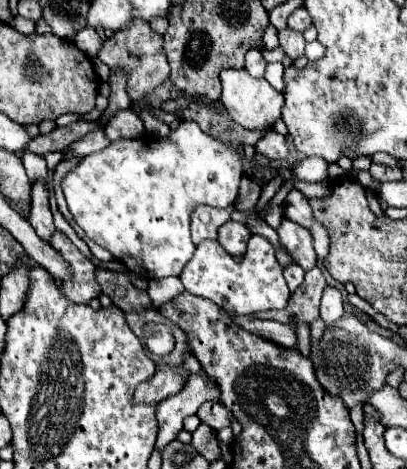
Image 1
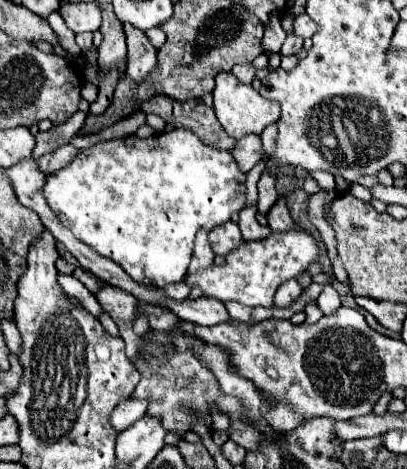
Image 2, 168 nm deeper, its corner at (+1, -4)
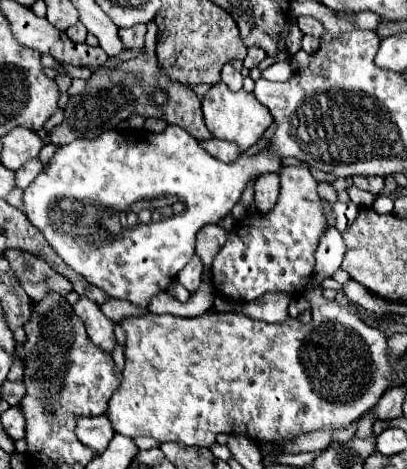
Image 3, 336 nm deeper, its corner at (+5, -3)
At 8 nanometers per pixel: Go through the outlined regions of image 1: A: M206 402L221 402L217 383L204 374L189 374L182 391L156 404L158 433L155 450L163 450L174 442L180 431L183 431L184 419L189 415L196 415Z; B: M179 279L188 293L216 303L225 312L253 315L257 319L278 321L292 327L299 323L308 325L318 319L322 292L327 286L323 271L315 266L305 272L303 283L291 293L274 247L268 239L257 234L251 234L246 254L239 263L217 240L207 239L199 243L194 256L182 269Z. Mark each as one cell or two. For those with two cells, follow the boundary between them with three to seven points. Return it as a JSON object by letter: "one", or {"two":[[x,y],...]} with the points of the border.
{"A":"one","B":{"two":[[291,293],[281,309],[265,309],[252,314]]}}

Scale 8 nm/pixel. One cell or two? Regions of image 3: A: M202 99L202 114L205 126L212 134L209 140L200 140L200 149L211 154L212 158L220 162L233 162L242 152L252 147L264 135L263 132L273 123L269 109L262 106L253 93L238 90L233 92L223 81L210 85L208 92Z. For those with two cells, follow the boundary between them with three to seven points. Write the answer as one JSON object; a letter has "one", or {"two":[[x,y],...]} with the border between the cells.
{"A":{"two":[[212,138],[231,141],[242,151]]}}

